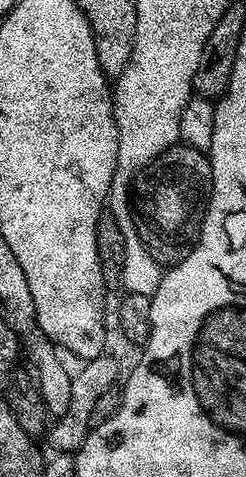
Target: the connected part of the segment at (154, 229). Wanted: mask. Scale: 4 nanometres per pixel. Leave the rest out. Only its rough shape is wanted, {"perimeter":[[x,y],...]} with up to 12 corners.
{"perimeter":[[179,143],[136,182],[155,263],[198,244],[209,156]]}

